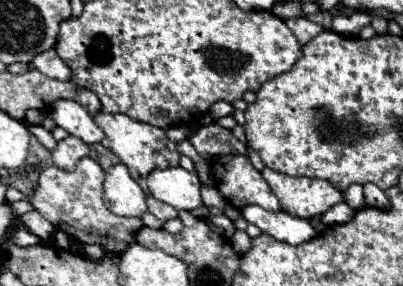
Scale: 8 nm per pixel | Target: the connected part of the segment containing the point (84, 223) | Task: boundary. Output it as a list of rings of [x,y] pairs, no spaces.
[[[84,156],[80,158],[74,172],[62,172],[60,168],[54,166],[46,168],[40,174],[32,204],[42,216],[46,216],[56,228],[64,230],[68,236],[84,244],[98,244],[106,252],[122,254],[134,242],[136,232],[142,228],[142,220],[112,214],[104,204],[102,184],[104,184],[104,170],[96,160]]]

